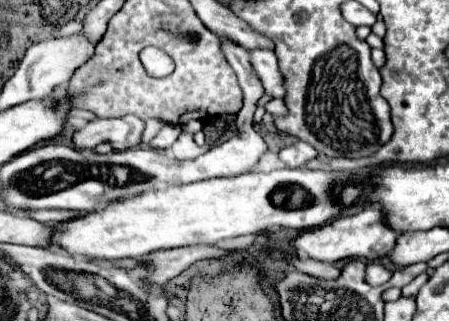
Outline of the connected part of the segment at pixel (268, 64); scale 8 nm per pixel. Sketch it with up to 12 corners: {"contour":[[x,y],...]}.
{"contour":[[250,51],[266,93],[284,97],[284,77],[272,51]]}

